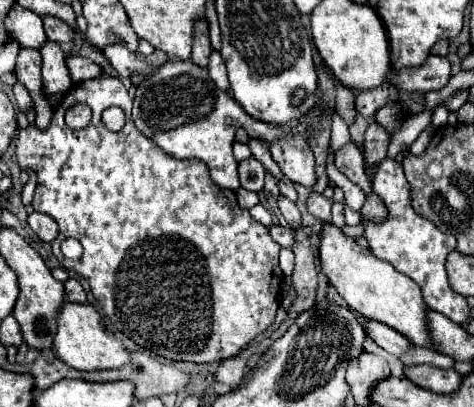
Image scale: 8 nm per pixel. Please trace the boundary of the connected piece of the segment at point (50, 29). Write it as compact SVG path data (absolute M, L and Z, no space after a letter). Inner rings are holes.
M43 17L43 25L45 25L45 33L51 41L55 43L63 43L63 41L73 41L75 39L75 29L71 29L65 21L57 19L57 17Z

